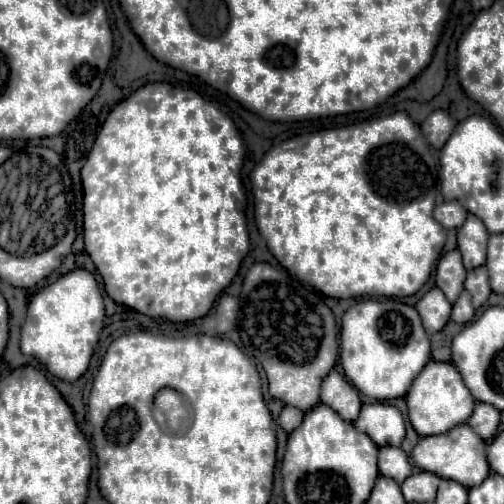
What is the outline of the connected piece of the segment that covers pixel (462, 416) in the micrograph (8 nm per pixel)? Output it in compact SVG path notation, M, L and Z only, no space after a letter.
M437 360L427 362L427 366L419 372L415 382L411 384L411 390L407 392L405 400L409 422L419 436L445 434L447 430L451 430L451 426L465 424L475 406L475 398L467 390L459 370L451 362L437 362Z

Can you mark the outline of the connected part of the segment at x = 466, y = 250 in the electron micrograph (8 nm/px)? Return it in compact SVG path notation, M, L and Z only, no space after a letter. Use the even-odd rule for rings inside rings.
M469 214L465 224L457 230L457 248L463 254L463 264L467 270L485 264L487 240L489 240L489 232L483 226L483 222L473 214Z

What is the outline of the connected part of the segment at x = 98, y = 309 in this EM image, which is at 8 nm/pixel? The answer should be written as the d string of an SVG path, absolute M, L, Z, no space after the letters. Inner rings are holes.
M87 270L67 272L31 298L21 328L21 352L35 356L53 376L73 382L89 368L93 348L103 328L103 318L105 304L95 276Z

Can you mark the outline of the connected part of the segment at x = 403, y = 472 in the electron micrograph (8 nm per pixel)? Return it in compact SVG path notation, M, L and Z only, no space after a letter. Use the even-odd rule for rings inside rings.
M395 446L379 448L379 472L381 472L381 476L395 478L395 482L401 484L411 474L407 454Z

